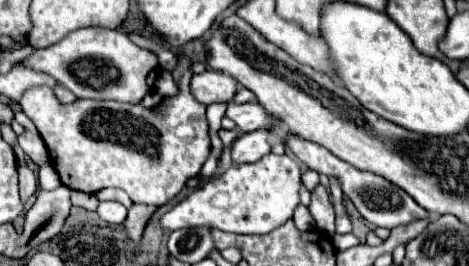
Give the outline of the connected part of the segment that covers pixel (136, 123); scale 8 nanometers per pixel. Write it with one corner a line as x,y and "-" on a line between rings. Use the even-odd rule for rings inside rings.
181,56
179,66
173,70
179,94
173,98
165,98
163,104
151,110
143,108
141,104
131,106
121,102
97,102
97,100
75,100
73,104
61,104
55,98
53,88
49,86
33,86
31,90
25,90
23,96
17,100
17,104
27,114
27,118
37,126
41,138
49,148
51,162
67,188
85,194
95,194
103,188
121,188
129,194
133,202
163,206
183,190
189,178
195,178
199,174
211,152
205,106
199,104
189,92
189,80
193,76
189,66
191,62
185,56

